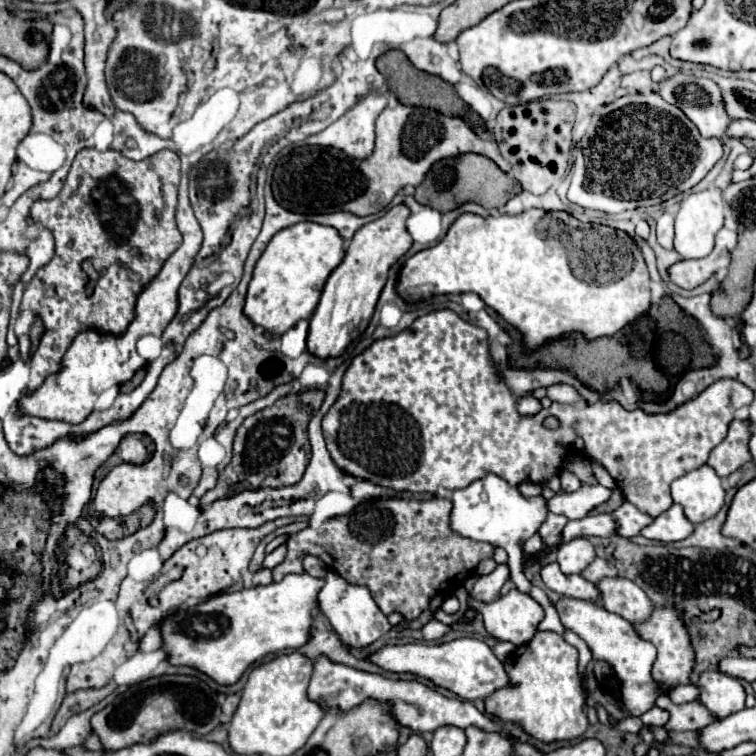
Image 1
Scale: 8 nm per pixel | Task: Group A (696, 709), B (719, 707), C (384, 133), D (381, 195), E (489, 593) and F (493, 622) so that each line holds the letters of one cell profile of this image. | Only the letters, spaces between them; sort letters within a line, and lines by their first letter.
A
B
C D
E
F

